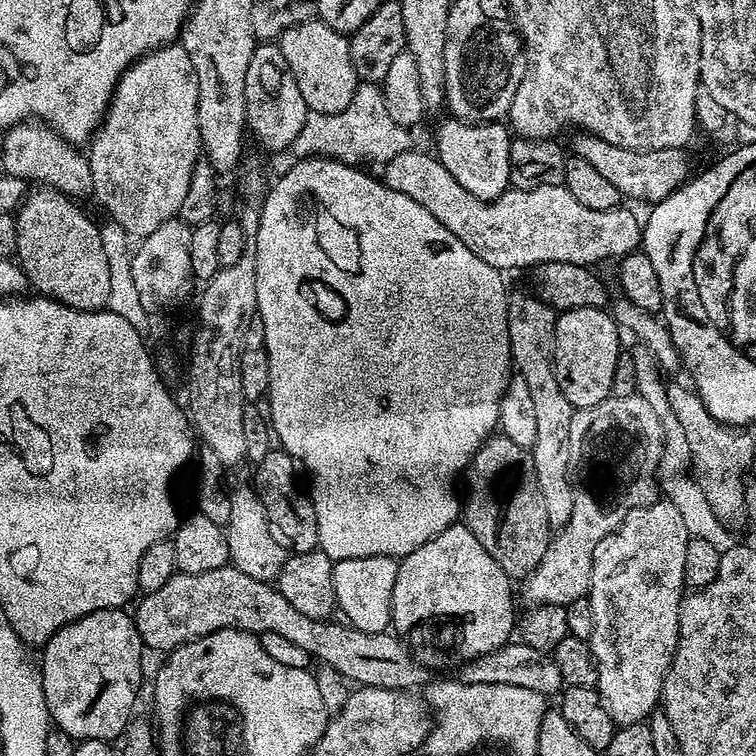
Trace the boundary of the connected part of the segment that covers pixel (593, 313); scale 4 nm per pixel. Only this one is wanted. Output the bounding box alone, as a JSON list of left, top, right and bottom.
[552,308,622,409]

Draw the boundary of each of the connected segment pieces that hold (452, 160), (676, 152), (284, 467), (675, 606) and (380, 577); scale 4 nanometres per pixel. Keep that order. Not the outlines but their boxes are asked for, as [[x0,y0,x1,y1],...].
[[435,118,513,200],[570,130,689,206],[254,451,318,553],[586,498,690,726],[332,556,397,632]]

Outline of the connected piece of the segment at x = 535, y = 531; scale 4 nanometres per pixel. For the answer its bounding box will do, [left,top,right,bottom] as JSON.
[462,434,554,582]

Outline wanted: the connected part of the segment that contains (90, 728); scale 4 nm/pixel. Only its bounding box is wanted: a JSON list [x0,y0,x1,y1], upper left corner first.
[38,608,146,740]

